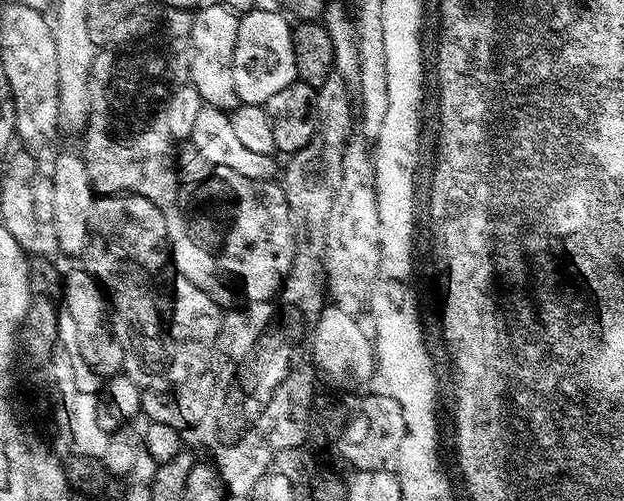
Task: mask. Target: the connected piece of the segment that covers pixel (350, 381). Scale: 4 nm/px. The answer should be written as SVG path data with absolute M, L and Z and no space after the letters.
M334 304L324 305L321 316L317 320L315 337L311 339L311 356L313 365L331 386L339 390L359 390L377 374L375 347L370 333L363 331L360 319L348 310L342 310Z

